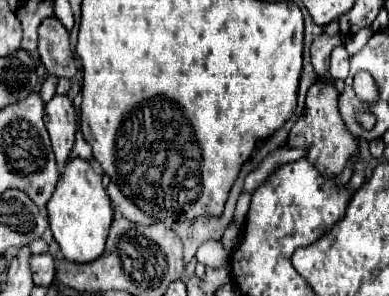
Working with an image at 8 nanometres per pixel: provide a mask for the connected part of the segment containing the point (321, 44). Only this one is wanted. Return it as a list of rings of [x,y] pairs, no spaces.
[[[321,33],[313,45],[311,45],[311,61],[313,61],[313,67],[315,67],[315,73],[319,77],[327,77],[327,71],[329,71],[329,55],[333,51],[335,45],[343,45],[343,37],[341,35],[333,35],[329,37],[327,33]]]

